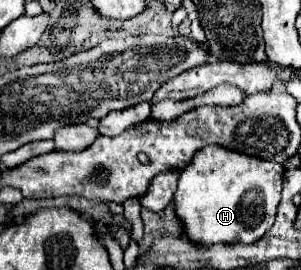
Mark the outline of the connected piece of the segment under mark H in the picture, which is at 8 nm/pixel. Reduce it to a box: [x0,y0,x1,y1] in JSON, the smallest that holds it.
[175,145,283,243]

